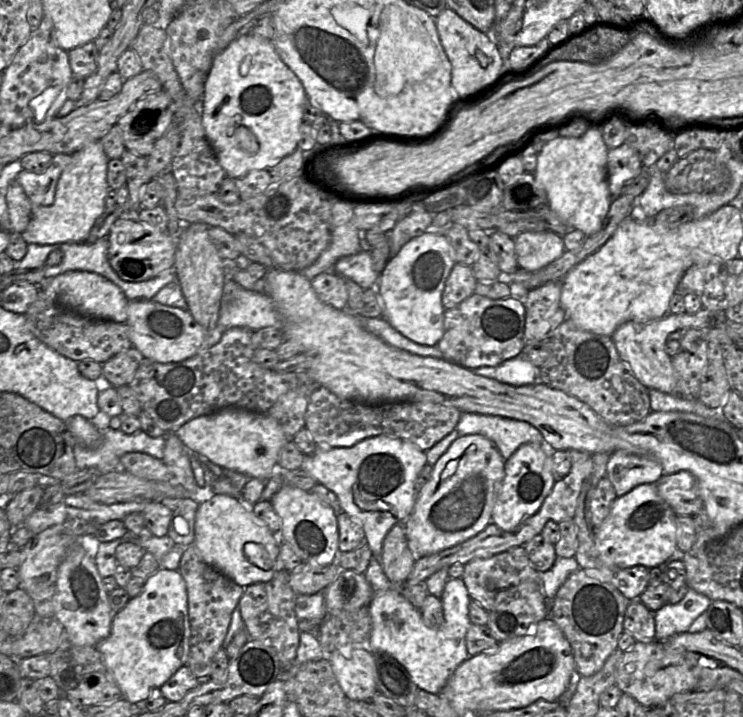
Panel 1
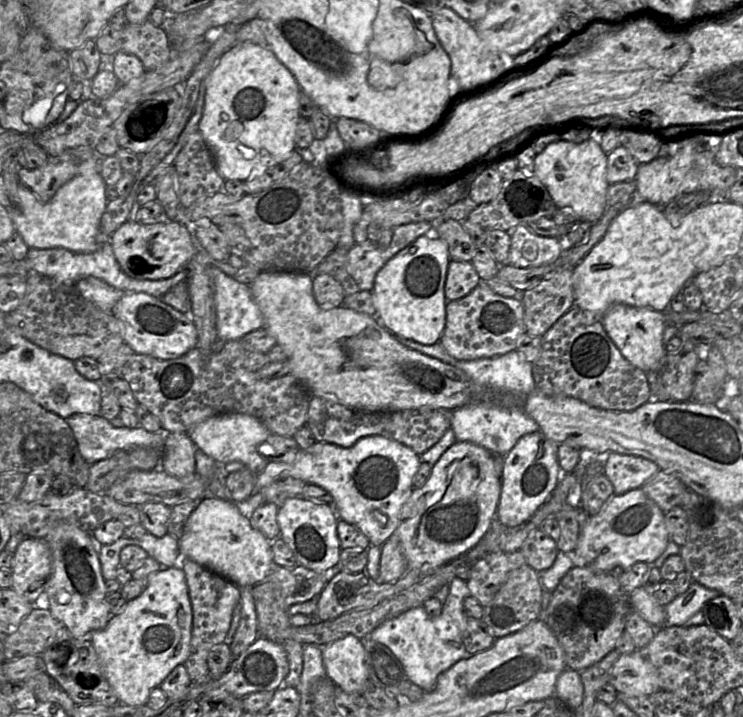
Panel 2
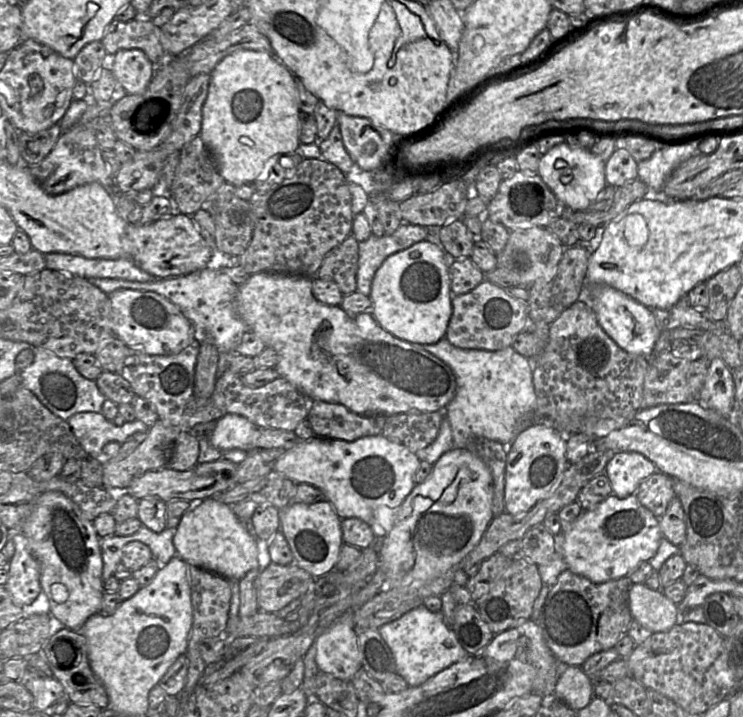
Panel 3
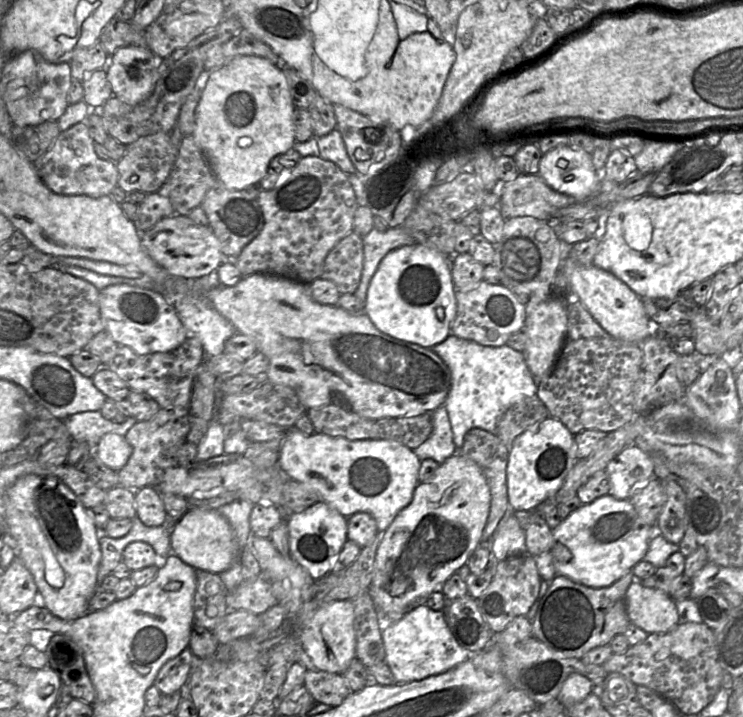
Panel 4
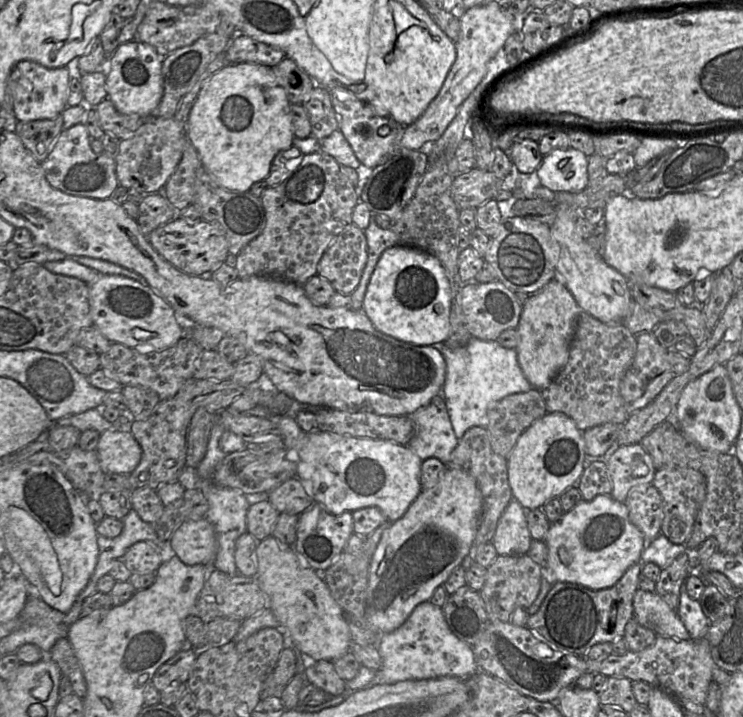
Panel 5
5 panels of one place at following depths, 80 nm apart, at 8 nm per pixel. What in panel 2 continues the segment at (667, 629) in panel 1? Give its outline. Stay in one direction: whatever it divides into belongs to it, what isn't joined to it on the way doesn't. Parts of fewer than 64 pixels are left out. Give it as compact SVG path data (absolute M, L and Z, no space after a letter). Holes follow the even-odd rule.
M693 581L685 593L665 606L666 620L663 627L683 626L686 621L701 611L708 601L720 595L719 591Z

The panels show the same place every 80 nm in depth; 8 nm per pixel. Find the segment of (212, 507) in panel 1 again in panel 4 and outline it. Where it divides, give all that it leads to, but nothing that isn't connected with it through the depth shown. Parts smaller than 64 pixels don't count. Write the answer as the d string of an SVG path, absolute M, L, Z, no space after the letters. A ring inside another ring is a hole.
M191 508L171 527L171 551L184 563L215 574L227 570L237 557L237 540L227 519L218 510Z

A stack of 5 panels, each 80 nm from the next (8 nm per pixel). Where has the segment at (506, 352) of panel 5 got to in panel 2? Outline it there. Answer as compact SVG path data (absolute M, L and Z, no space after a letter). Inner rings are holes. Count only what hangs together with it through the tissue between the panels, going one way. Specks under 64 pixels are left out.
M396 337L404 346L424 355L439 359L464 371L477 389L488 390L501 399L480 399L452 411L452 429L457 441L467 441L479 445L495 456L505 456L525 434L539 431L538 424L528 416L523 408L524 399L535 391L532 363L528 362L518 350L503 355L476 360L458 360L452 357L441 343L422 345L413 340Z

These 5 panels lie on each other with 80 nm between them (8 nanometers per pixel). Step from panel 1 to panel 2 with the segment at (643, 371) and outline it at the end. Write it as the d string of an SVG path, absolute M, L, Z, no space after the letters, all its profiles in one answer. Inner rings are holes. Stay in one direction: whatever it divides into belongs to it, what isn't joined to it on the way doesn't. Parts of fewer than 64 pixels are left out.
M614 304L602 317L602 325L623 357L635 367L659 372L667 355L663 334L668 326L665 313L651 308L637 308L626 304Z

